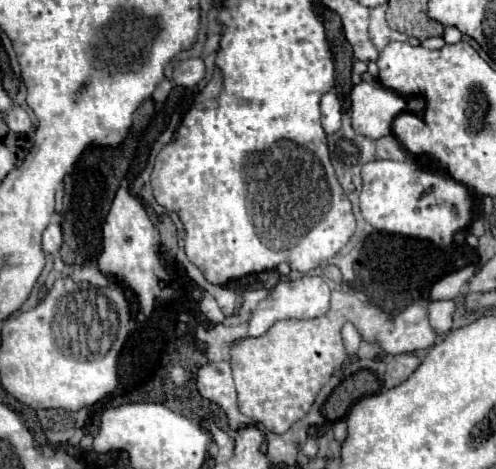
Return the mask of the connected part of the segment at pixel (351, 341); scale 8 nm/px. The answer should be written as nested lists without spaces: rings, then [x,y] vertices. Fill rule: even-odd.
[[[348,322],[348,324],[342,328],[342,338],[344,338],[346,352],[352,356],[352,354],[358,350],[358,344],[360,344],[360,334],[358,334],[358,330],[354,328],[352,322]]]

